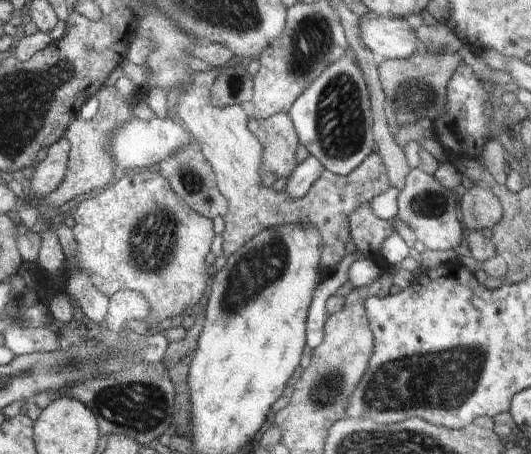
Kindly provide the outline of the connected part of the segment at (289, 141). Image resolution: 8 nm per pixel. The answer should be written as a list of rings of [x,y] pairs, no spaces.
[[[277,113],[263,120],[249,117],[248,126],[263,146],[262,172],[273,172],[277,178],[289,177],[298,164],[295,152],[299,143],[289,116]]]

